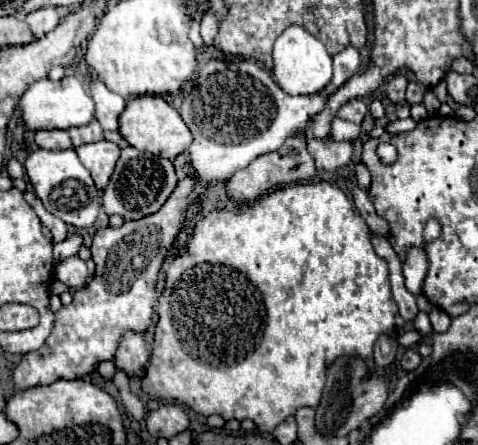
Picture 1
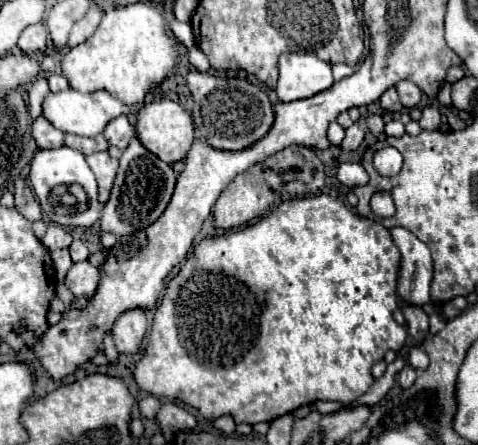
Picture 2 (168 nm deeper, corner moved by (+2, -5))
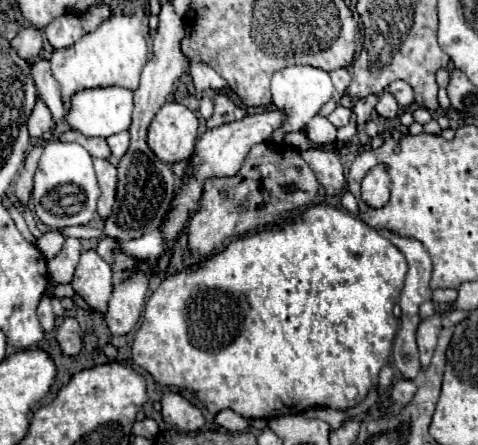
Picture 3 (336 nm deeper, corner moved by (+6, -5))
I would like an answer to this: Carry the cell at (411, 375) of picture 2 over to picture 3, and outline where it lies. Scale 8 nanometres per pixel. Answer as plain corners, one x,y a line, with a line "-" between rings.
400,378
400,380
396,380
394,386
392,386
392,400
400,402
400,404
408,404
408,402
412,400
414,392
416,392
416,384
414,384
414,380

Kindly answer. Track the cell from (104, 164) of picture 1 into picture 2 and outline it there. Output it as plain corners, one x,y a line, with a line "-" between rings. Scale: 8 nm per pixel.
108,152
90,154
90,156
86,156
86,160
88,160
92,172
96,174
98,188
100,188
100,202
106,204
108,202
108,196
110,196
110,190
112,190
112,184
114,184
114,178
116,178
118,160
110,158

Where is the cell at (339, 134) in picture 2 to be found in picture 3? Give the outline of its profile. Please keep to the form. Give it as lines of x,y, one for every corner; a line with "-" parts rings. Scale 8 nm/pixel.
314,116
308,124
306,124
306,136
312,142
318,144
330,144
336,140
336,126
332,126
326,118
322,116

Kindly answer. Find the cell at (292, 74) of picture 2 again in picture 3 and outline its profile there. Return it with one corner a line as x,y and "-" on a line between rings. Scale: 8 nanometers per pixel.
286,66
278,70
272,76
272,102
276,104
276,108
284,108
284,112
288,112
288,124
284,124
284,132
278,132
276,136
272,136
272,140
282,142
284,134
302,130
306,122
318,114
322,104
326,104
332,98
332,94
334,94
334,86
326,70
314,66

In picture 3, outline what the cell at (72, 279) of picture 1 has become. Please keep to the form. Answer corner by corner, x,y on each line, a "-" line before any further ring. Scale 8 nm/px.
92,250
82,252
80,262
76,266
74,278
72,278
74,292
88,302
88,306
98,312
106,314
108,300
112,294
112,268

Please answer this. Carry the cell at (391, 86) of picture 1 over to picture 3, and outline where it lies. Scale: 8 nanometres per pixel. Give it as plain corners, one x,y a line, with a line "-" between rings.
382,92
380,98
378,98
378,104
376,104
376,112
382,118
394,120
398,116
398,102
396,102
396,98
390,92

